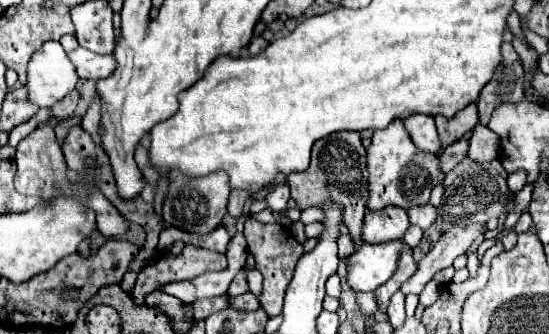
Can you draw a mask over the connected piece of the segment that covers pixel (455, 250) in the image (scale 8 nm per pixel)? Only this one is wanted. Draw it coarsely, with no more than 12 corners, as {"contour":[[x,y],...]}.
{"contour":[[486,225],[450,227],[402,285],[420,293],[436,271],[464,255]]}

